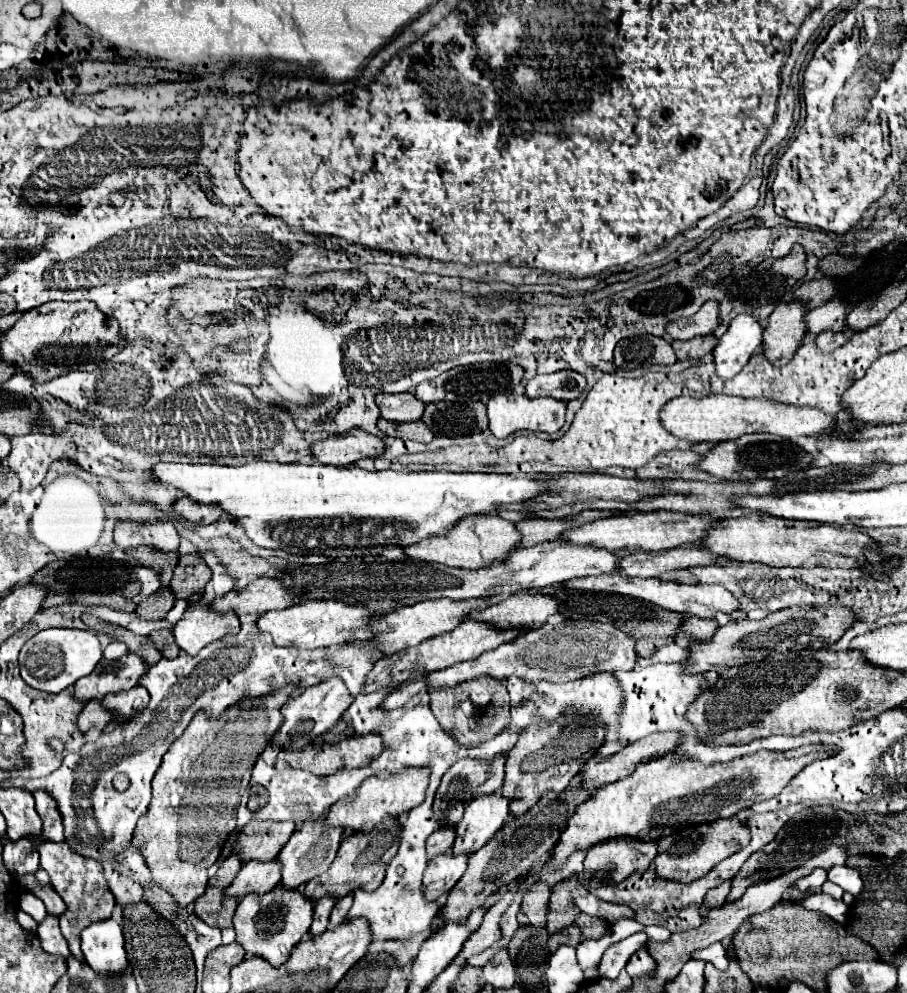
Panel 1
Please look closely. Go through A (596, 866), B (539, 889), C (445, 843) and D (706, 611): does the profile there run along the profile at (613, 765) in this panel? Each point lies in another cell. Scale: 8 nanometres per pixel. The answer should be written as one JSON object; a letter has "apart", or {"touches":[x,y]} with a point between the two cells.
{"A":"apart","B":"apart","C":"apart","D":"apart"}

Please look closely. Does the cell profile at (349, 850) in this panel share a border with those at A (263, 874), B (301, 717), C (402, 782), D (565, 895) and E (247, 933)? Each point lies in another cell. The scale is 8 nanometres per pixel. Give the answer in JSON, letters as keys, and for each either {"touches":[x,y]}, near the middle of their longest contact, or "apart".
{"A":"apart","B":"apart","C":{"touches":[375,825]},"D":"apart","E":{"touches":[306,897]}}

